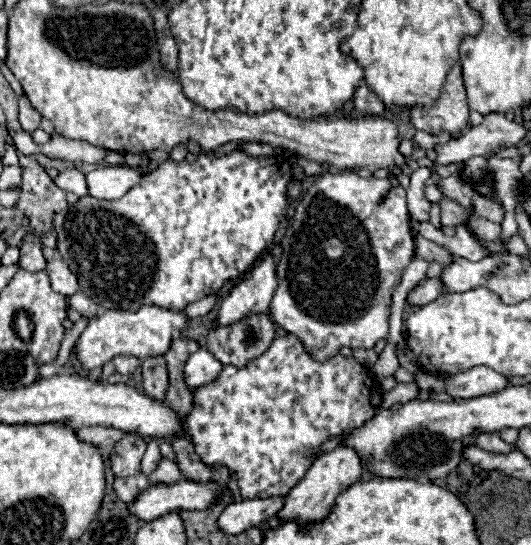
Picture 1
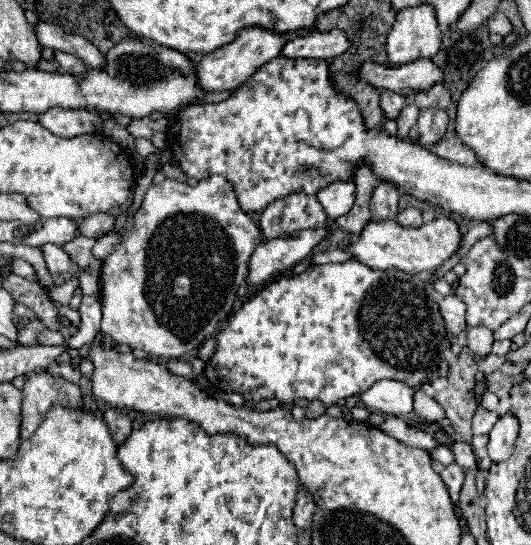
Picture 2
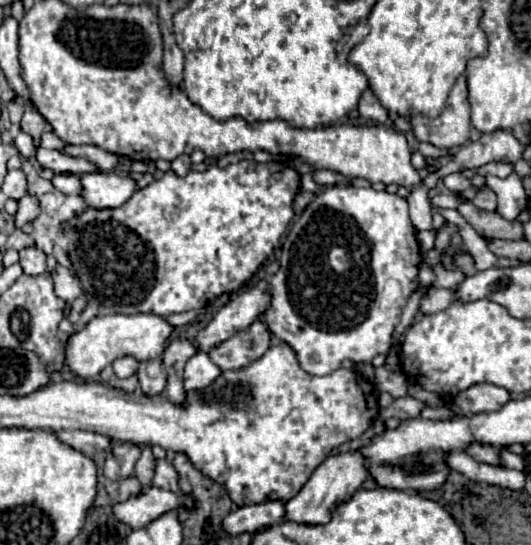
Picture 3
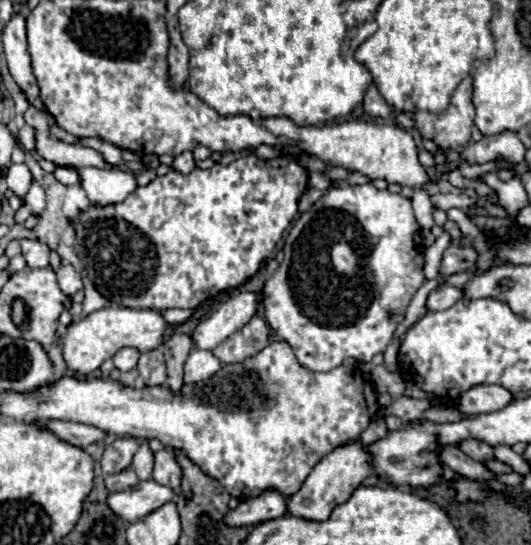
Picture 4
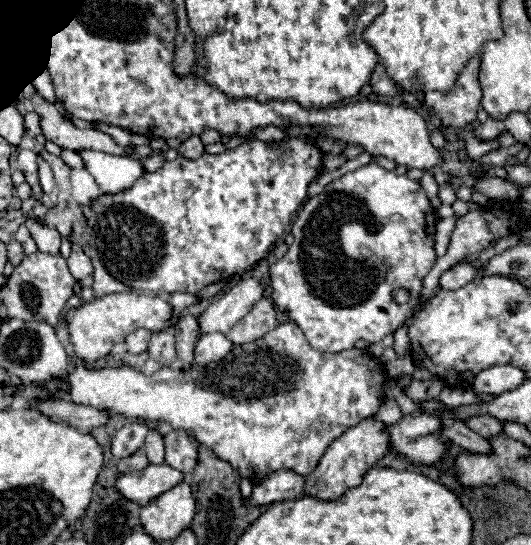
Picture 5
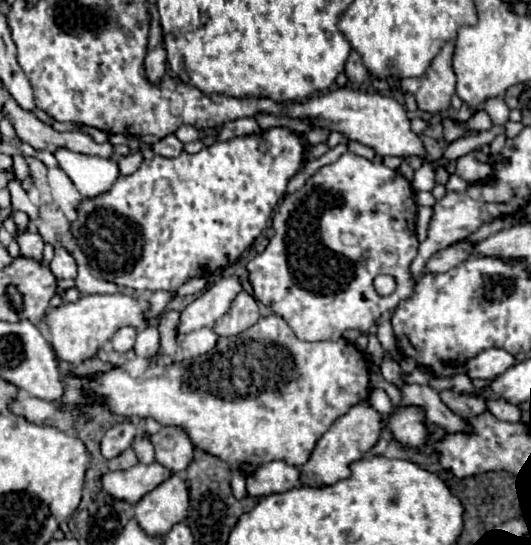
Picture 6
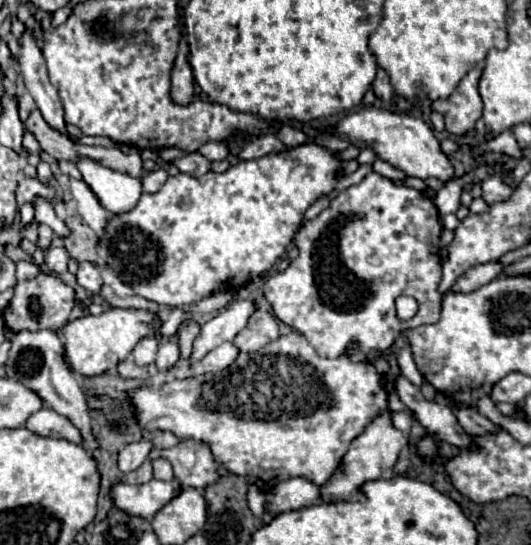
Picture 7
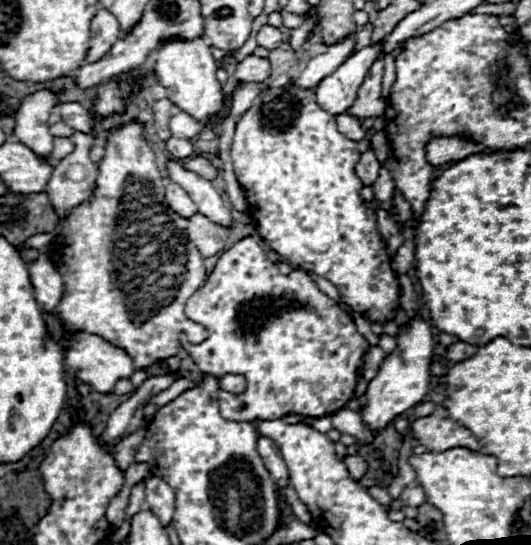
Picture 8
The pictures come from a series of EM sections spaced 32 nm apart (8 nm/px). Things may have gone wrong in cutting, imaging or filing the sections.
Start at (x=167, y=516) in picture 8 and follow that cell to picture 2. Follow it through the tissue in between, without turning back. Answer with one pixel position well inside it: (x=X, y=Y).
(x=64, y=123)

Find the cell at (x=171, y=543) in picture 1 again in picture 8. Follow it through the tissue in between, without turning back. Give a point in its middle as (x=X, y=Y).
(x=22, y=173)

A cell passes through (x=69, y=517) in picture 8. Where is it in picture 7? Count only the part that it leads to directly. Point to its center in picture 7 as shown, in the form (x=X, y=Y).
(x=501, y=468)

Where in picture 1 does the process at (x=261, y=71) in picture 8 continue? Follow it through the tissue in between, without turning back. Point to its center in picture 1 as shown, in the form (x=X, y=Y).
(x=65, y=283)

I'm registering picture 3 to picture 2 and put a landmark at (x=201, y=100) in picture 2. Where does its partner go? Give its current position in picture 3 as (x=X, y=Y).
(x=352, y=444)

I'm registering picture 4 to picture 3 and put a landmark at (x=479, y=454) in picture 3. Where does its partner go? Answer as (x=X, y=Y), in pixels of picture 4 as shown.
(x=478, y=454)

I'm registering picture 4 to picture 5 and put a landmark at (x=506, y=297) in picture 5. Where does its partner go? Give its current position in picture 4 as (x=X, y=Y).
(x=496, y=317)

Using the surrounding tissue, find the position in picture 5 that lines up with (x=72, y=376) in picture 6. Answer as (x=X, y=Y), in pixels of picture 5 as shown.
(x=85, y=374)

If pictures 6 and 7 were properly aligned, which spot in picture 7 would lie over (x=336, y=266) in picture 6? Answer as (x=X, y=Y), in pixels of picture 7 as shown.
(x=359, y=286)

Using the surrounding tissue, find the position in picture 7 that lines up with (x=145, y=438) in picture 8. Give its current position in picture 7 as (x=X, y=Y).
(x=456, y=400)

